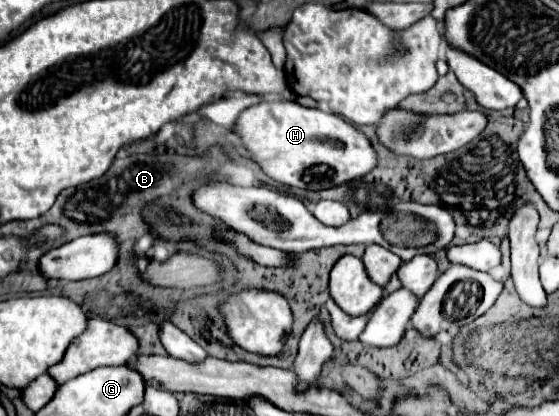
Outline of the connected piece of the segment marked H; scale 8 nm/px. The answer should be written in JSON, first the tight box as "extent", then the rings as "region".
{"extent":[236,101,378,191],"region":[[[262,101],[244,109],[236,131],[242,145],[254,155],[268,177],[278,183],[322,191],[368,175],[378,165],[378,153],[370,139],[340,115],[302,107],[296,101]]]}

